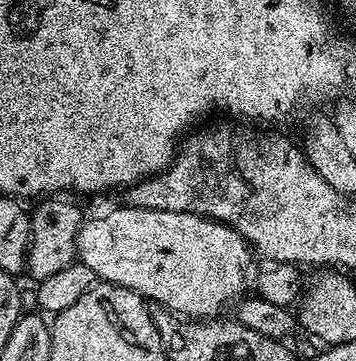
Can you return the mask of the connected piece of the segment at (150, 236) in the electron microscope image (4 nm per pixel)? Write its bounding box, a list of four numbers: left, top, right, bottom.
[75,206,253,320]

